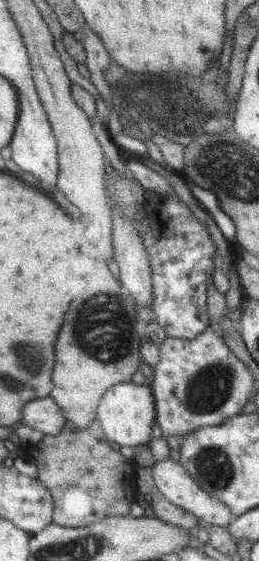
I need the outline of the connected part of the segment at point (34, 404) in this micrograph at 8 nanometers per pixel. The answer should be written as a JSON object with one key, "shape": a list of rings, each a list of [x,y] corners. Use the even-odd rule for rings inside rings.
{"shape":[[[49,395],[28,401],[22,409],[21,420],[21,425],[50,436],[59,434],[66,422],[59,408],[50,401]]]}

